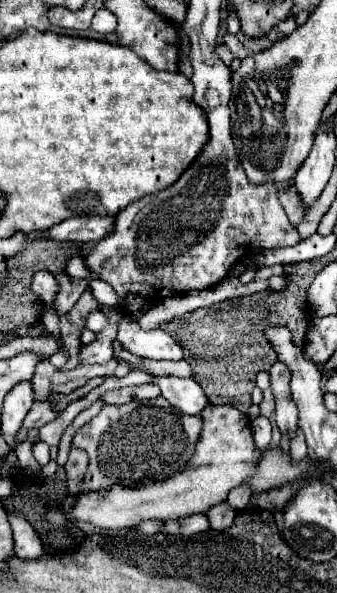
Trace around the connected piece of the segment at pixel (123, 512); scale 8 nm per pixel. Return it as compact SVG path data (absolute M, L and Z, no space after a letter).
M208 404L200 418L204 428L200 432L196 452L184 470L176 472L176 476L170 476L160 484L146 484L144 488L112 484L108 490L88 492L76 500L76 506L70 514L50 510L48 522L54 526L64 526L74 520L82 520L98 528L120 530L134 528L142 520L180 520L198 512L206 512L214 504L224 502L228 492L236 486L246 484L250 492L268 492L268 488L282 488L284 484L292 484L292 480L300 480L300 472L308 468L308 456L294 464L290 454L282 452L282 448L258 452L252 438L252 426L248 424L250 420L234 406Z

